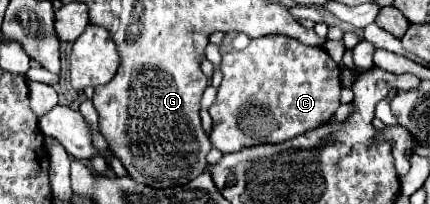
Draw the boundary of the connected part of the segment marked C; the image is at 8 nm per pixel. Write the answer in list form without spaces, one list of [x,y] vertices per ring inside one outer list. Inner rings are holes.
[[[269,35],[269,37],[261,37],[261,39],[251,39],[251,45],[243,51],[229,51],[223,55],[223,61],[219,65],[221,73],[223,73],[223,81],[221,81],[221,87],[219,87],[219,93],[217,93],[217,99],[215,103],[209,107],[209,115],[213,119],[213,131],[211,131],[211,145],[215,149],[219,149],[221,153],[237,153],[239,149],[243,147],[251,147],[251,145],[261,145],[261,143],[283,143],[283,141],[289,141],[301,133],[305,133],[307,129],[313,129],[317,125],[323,125],[331,119],[331,115],[335,113],[335,109],[339,107],[339,89],[341,89],[341,69],[339,65],[327,55],[327,51],[323,47],[309,47],[309,45],[303,45],[295,39],[289,39],[285,35]],[[257,109],[261,113],[269,113],[269,117],[273,117],[277,121],[277,129],[275,131],[257,131],[257,125],[259,125],[259,117],[257,117]]]

